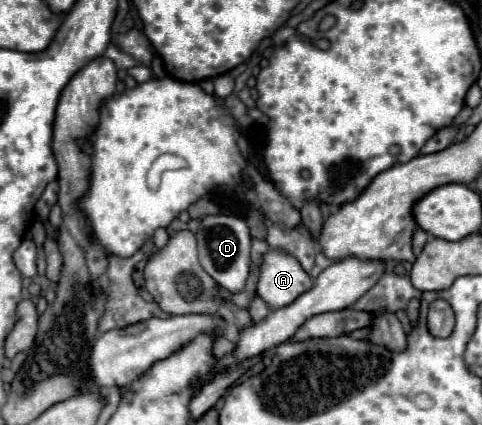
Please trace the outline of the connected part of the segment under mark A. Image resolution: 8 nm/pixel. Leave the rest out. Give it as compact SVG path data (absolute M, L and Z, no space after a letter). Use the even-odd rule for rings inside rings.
M272 248L262 256L258 294L270 308L288 306L310 288L310 276L292 254Z

